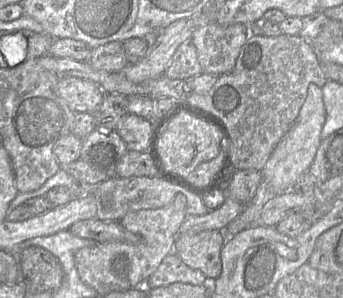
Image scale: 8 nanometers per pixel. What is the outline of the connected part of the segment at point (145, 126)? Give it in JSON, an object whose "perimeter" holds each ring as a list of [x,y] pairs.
{"perimeter":[[[127,114],[117,129],[128,150],[147,151],[152,141],[152,121],[135,114]]]}

